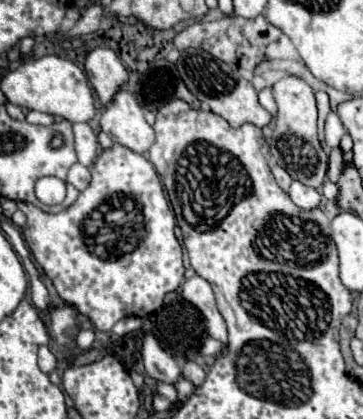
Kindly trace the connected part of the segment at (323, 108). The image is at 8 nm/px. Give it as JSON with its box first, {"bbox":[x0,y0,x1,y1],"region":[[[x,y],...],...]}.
{"bbox":[316,93,330,139],"region":[[[316,93],[316,105],[318,105],[318,135],[322,139],[322,131],[324,131],[324,119],[330,113],[330,103],[328,103],[328,95],[326,93]]]}

